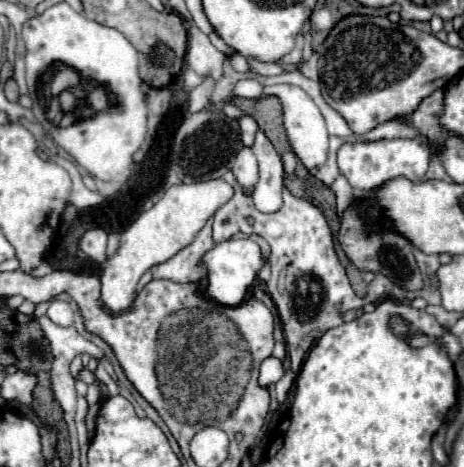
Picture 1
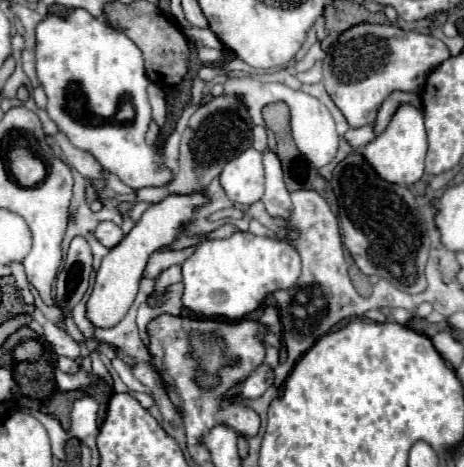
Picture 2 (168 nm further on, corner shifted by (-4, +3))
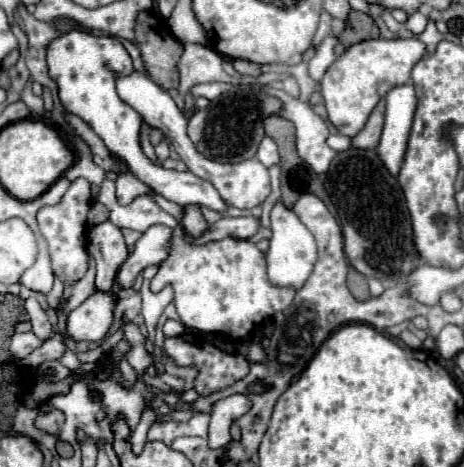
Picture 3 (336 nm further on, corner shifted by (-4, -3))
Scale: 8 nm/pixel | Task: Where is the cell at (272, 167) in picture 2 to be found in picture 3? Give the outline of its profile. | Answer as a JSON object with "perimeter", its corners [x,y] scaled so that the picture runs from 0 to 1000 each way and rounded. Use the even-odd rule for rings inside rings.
{"perimeter":[[[606,428],[593,433],[588,450],[584,450],[584,497],[588,497],[588,505],[584,505],[584,527],[575,540],[584,608],[649,617],[683,557],[683,527],[679,527],[675,501],[657,488],[657,480],[649,480],[649,471],[640,467],[640,458],[627,445],[610,441]]]}

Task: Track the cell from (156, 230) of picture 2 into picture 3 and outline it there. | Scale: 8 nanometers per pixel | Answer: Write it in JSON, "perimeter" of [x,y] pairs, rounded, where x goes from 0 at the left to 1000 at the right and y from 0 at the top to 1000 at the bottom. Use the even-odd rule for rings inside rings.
{"perimeter":[[[205,621],[166,664],[149,672],[144,715],[166,732],[218,732],[244,694],[248,647],[252,634],[244,625]]]}

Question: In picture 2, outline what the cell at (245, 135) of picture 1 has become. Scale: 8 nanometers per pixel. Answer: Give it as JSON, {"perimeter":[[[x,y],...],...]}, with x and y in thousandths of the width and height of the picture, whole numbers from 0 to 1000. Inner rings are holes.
{"perimeter":[[[563,270],[545,274],[545,317],[558,325],[571,325],[575,317],[575,278]]]}

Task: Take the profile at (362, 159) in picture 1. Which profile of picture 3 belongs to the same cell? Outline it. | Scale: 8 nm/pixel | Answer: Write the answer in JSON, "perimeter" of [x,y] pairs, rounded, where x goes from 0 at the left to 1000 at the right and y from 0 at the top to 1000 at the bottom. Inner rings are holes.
{"perimeter":[[[860,184],[834,197],[834,236],[830,236],[830,274],[813,313],[813,330],[830,360],[856,377],[877,308],[881,308],[881,274],[890,266],[890,240],[899,231],[899,206],[890,184]]]}

